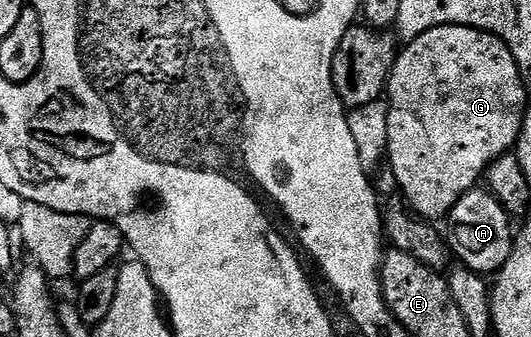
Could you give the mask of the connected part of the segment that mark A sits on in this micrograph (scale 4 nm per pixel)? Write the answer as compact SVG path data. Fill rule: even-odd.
M476 189L464 193L457 201L457 205L453 205L449 222L451 235L455 238L455 243L450 244L451 254L462 266L470 271L477 271L484 277L494 276L503 268L511 252L513 219L490 191Z

